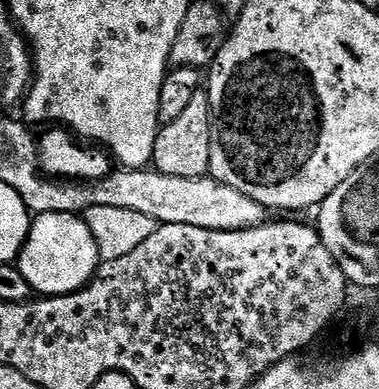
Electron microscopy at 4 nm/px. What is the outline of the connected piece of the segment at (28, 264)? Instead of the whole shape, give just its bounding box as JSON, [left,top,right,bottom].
[18,212,102,296]

